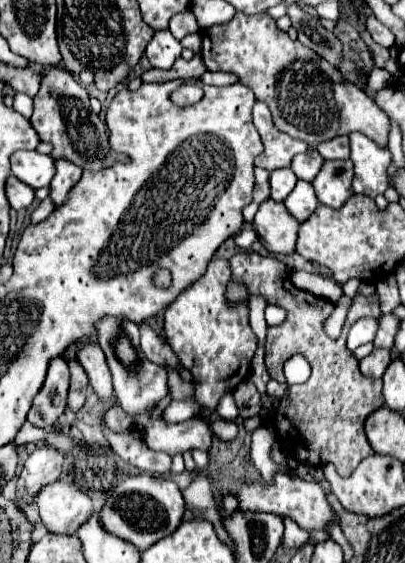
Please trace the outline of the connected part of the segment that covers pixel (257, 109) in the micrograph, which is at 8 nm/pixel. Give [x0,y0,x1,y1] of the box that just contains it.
[252,102,308,172]

